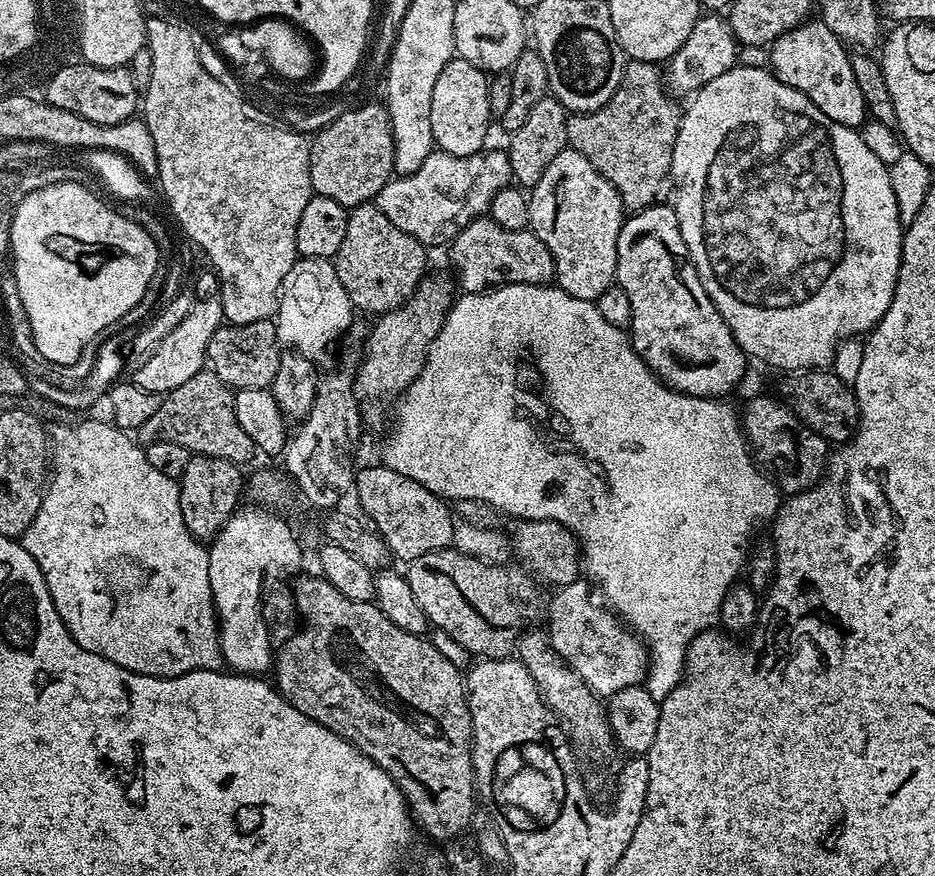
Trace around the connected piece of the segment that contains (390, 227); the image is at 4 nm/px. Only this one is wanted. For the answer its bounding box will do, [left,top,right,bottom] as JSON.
[334,203,429,314]

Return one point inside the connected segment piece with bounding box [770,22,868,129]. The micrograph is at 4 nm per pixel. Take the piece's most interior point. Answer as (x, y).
(811, 59)

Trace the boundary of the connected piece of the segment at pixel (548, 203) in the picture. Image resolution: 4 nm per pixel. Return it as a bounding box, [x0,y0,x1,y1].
[528,148,626,302]

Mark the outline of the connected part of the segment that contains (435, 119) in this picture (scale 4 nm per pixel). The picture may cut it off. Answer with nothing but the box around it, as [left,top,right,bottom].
[430,58,493,156]

